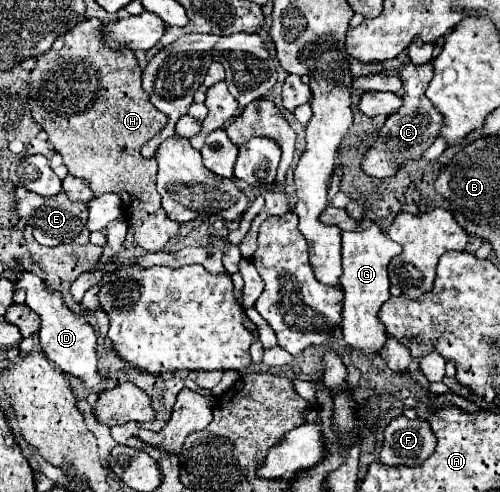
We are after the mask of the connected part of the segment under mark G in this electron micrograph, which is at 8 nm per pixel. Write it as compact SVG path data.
M368 223L356 231L342 233L342 277L340 285L344 289L344 321L342 333L350 347L356 347L362 355L380 353L386 345L386 329L380 323L378 311L392 297L388 281L388 263L400 253L400 245L394 243L386 231L378 225Z

